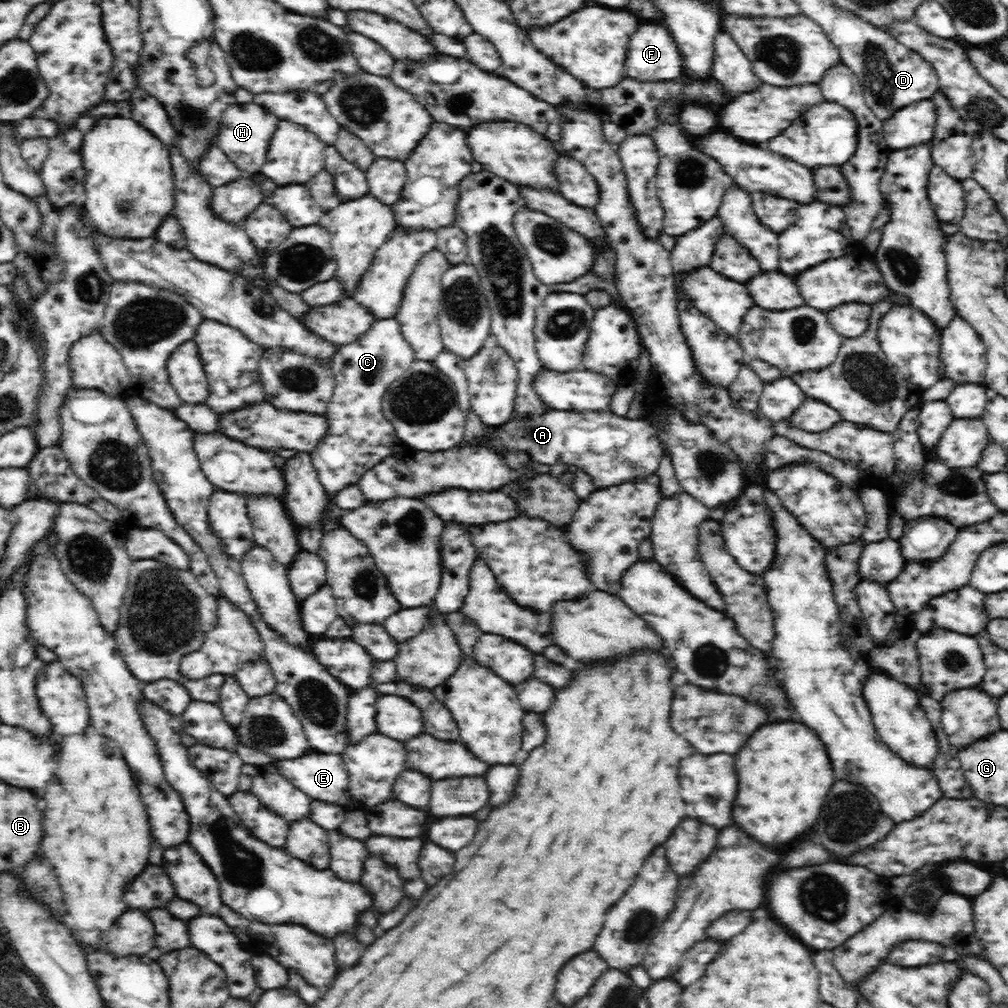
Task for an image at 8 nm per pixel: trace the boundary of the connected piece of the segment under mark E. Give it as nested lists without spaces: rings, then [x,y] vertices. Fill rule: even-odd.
[[[308,752],[292,760],[279,760],[276,770],[279,770],[285,779],[288,779],[292,785],[296,785],[300,791],[304,791],[313,801],[344,806],[353,799],[348,791],[348,771],[344,768],[343,758],[339,754]]]

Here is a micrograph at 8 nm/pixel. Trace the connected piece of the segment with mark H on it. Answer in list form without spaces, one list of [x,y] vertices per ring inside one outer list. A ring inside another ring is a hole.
[[[232,104],[222,116],[222,124],[220,124],[220,132],[218,132],[218,146],[236,166],[240,166],[240,170],[260,172],[262,164],[266,162],[266,152],[270,146],[270,138],[274,136],[276,124],[278,124],[278,118],[270,112],[266,112],[262,106]]]

